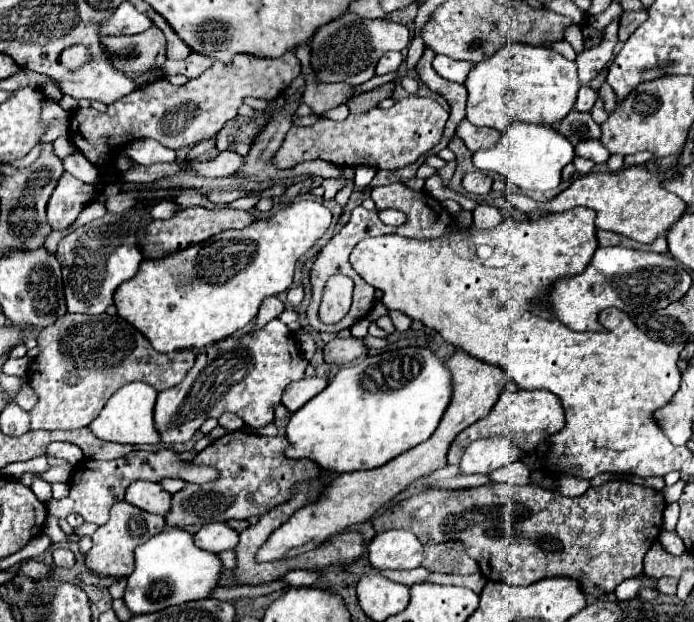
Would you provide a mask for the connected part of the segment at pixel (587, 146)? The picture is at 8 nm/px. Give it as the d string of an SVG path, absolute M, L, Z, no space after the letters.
M585 140L585 142L577 144L575 154L581 156L581 158L589 158L595 164L603 164L611 156L609 152L605 152L605 146L601 144L601 140Z

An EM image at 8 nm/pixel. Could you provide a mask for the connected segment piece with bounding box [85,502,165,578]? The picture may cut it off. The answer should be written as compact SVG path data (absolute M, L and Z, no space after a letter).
M127 502L113 504L109 514L111 514L109 522L99 526L97 532L91 536L93 548L85 556L85 564L91 572L95 572L99 576L115 576L115 578L129 576L135 570L135 556L133 556L135 546L143 544L145 540L149 540L151 536L161 532L165 528L165 518L139 510Z

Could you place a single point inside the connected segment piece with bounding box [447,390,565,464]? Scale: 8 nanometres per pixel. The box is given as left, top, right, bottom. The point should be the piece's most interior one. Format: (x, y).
(528, 418)

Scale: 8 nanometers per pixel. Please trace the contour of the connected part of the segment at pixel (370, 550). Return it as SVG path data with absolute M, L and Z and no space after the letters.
M387 530L367 544L367 558L375 568L409 570L423 562L423 544L409 530Z

